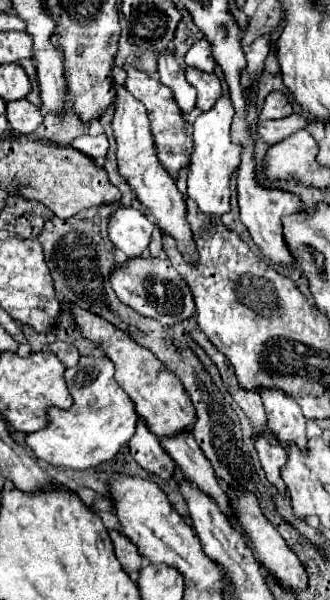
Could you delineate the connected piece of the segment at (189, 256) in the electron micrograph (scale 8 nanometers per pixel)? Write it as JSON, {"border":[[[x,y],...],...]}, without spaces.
{"border":[[[114,82],[116,88],[116,100],[114,100],[114,118],[112,118],[112,130],[116,136],[118,144],[118,166],[120,174],[126,178],[128,186],[132,192],[138,196],[138,200],[156,216],[156,224],[162,232],[170,234],[182,252],[186,260],[196,260],[196,248],[194,248],[194,238],[190,224],[186,222],[186,204],[182,194],[176,188],[176,180],[168,174],[168,170],[160,164],[156,146],[154,146],[154,136],[150,132],[150,120],[146,116],[146,108],[140,100],[130,96],[130,92]]]}

